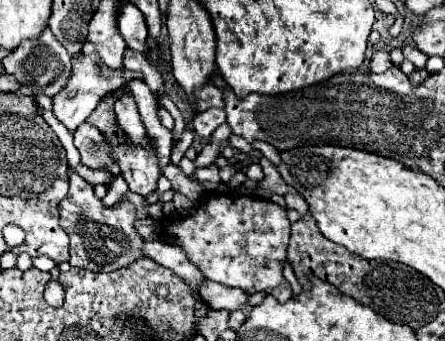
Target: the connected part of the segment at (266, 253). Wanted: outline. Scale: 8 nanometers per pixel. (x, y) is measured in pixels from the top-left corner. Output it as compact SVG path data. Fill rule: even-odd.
M217 193L203 197L197 209L185 219L163 221L161 231L171 245L183 247L189 261L211 281L227 287L239 287L245 293L267 293L285 303L291 297L291 287L283 279L283 263L289 245L287 211L277 203L255 199L239 193Z

